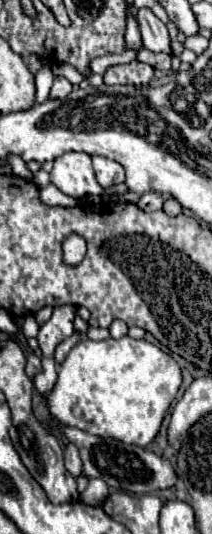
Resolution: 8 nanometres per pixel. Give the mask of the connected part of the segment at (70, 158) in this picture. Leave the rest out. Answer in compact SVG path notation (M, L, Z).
M64 153L54 161L54 169L50 171L52 183L66 195L74 199L82 199L86 195L104 195L104 189L98 185L94 177L92 157L86 153Z

